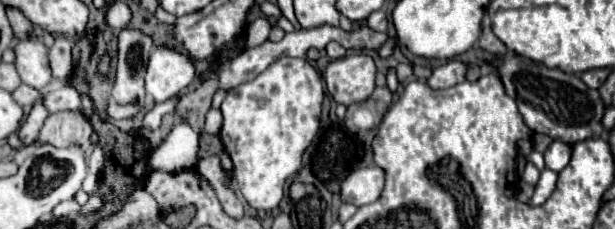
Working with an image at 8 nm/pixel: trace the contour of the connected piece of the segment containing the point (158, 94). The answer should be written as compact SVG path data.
M158 45L148 63L146 93L156 103L162 103L186 89L192 83L194 73L194 59L188 53Z

